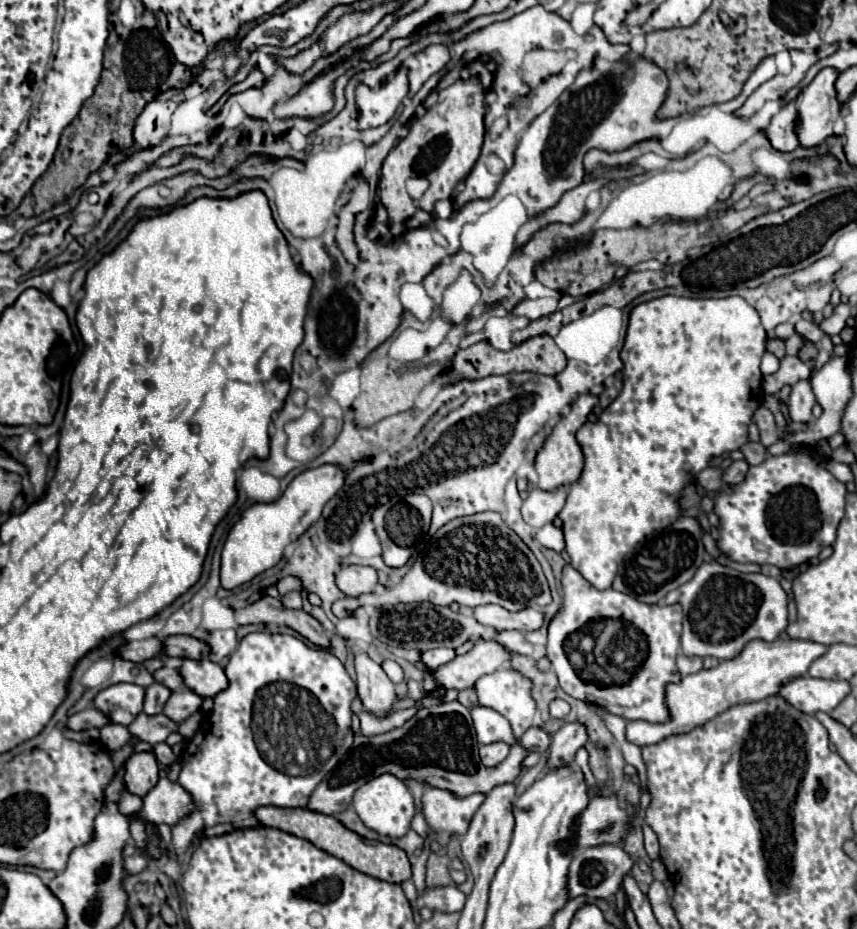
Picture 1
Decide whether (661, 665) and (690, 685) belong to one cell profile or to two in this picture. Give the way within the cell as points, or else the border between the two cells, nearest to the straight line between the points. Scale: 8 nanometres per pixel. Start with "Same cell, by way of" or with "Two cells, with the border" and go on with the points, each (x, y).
Two cells, with the border (647, 722), (665, 724), (670, 720), (670, 711), (665, 699), (665, 689), (668, 687), (668, 684), (679, 684), (683, 677)

